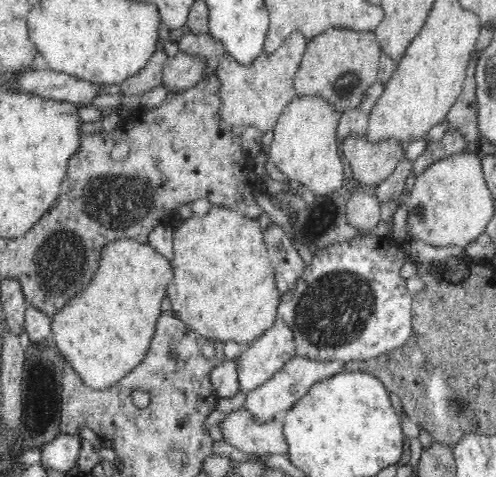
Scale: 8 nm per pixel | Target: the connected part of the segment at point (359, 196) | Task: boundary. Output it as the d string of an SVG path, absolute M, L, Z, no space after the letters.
M371 190L354 192L345 206L348 224L353 226L359 235L369 236L370 230L374 230L381 220L380 204Z

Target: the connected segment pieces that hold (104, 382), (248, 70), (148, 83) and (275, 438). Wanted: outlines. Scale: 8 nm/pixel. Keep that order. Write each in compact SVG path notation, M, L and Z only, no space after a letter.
M121 237L101 248L89 281L51 319L51 338L84 385L108 389L141 364L171 280L170 261L148 242Z
M297 29L289 33L278 48L273 51L263 49L249 63L240 63L230 52L222 53L215 66L220 81L221 119L231 127L244 123L255 125L263 134L273 131L285 105L298 95L293 82L307 44L308 39Z
M161 46L158 47L142 70L119 83L121 94L126 96L144 94L154 86L160 85L163 79L163 65L167 58L164 49Z
M244 406L228 414L228 417L214 412L204 421L206 431L212 426L220 426L222 438L233 448L238 448L250 456L256 454L289 456L283 425L275 418L270 422L260 423L254 419L250 411L244 409Z

